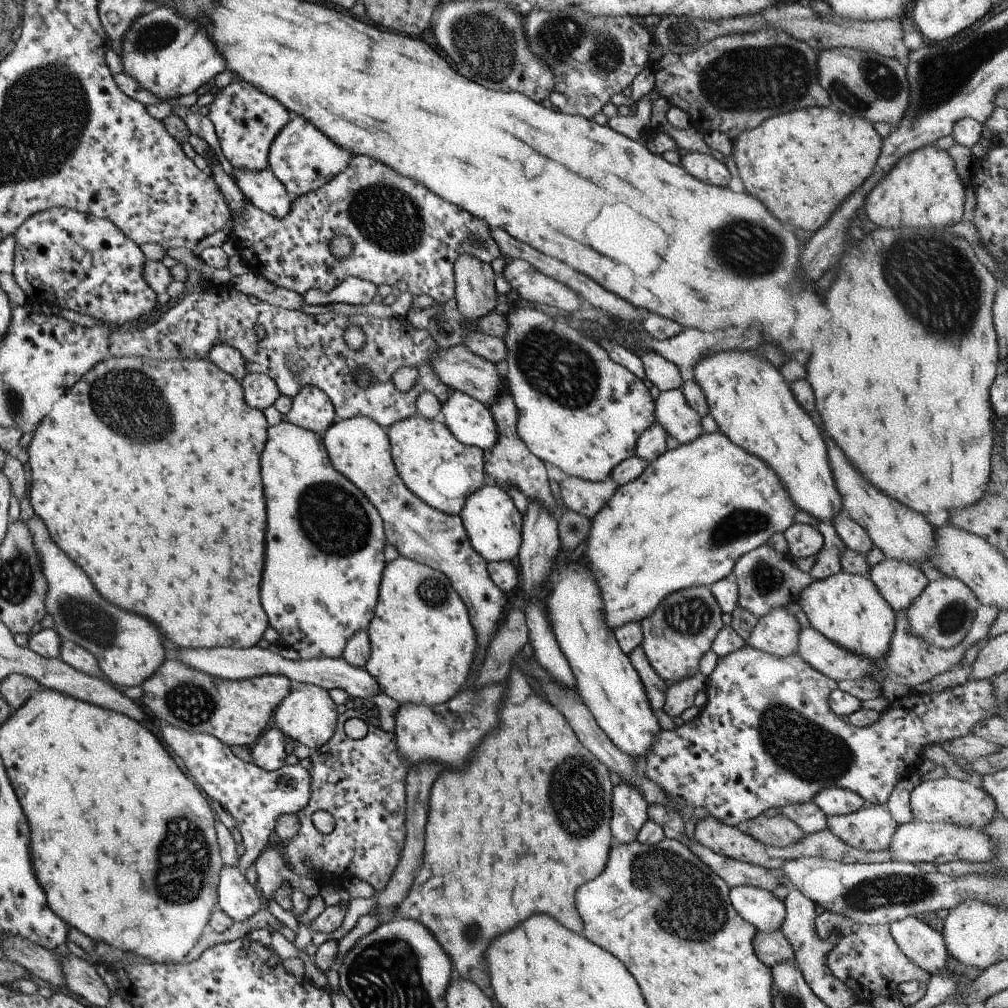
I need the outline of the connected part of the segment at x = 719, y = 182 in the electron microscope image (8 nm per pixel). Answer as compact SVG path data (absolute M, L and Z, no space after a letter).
M681 153L680 162L687 174L705 184L727 187L730 182L731 176L724 162L709 154Z

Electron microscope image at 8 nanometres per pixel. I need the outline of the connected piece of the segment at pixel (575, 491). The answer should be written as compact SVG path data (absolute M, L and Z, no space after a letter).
M567 477L557 485L563 505L568 510L589 518L589 521L609 501L617 488L617 482L613 482L611 478L589 482L577 477Z

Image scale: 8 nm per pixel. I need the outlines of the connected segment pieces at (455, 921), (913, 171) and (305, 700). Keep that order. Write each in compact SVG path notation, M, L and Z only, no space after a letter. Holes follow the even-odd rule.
M514 661L510 663L499 722L503 724L473 750L467 766L443 770L435 778L429 792L420 868L407 896L395 910L396 918L421 924L447 954L453 975L475 984L488 999L493 997L493 990L485 974L487 968L479 966L489 940L533 912L545 912L582 935L583 924L575 910L573 892L601 874L613 845L608 826L613 786L607 768L579 744L558 710L533 693ZM521 756L531 758L527 768L521 764Z
M927 145L899 158L869 190L863 200L863 209L869 221L879 228L945 228L960 222L965 202L964 190L949 154Z
M293 684L287 696L274 709L270 725L279 728L289 744L307 746L311 752L324 746L333 737L337 716L336 705L323 688L311 684Z

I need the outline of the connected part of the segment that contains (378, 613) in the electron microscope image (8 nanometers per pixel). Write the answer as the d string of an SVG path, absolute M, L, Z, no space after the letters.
M400 555L383 566L377 603L366 630L370 650L362 668L375 678L382 693L399 705L423 704L433 708L450 700L468 678L477 652L477 634L469 622L469 612L447 576Z

